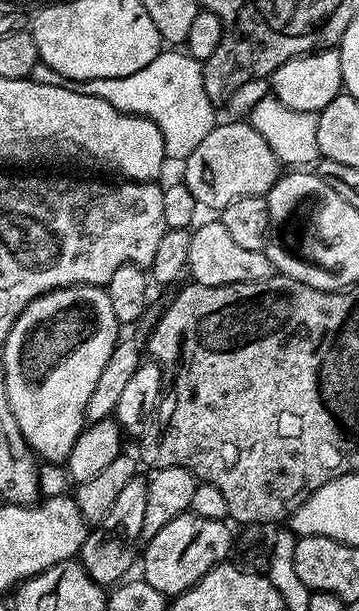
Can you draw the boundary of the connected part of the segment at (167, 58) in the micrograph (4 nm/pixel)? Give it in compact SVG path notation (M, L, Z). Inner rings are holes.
M164 49L154 57L154 61L150 61L150 65L146 65L146 69L138 69L138 73L130 73L130 77L67 79L62 77L62 73L54 73L54 69L38 62L30 78L38 85L58 85L58 89L74 89L74 93L98 97L114 105L114 109L154 121L162 133L165 156L169 160L183 161L191 151L198 149L206 133L210 133L218 122L217 108L210 97L206 97L206 85L202 85L203 76L201 60L193 59L180 49Z

